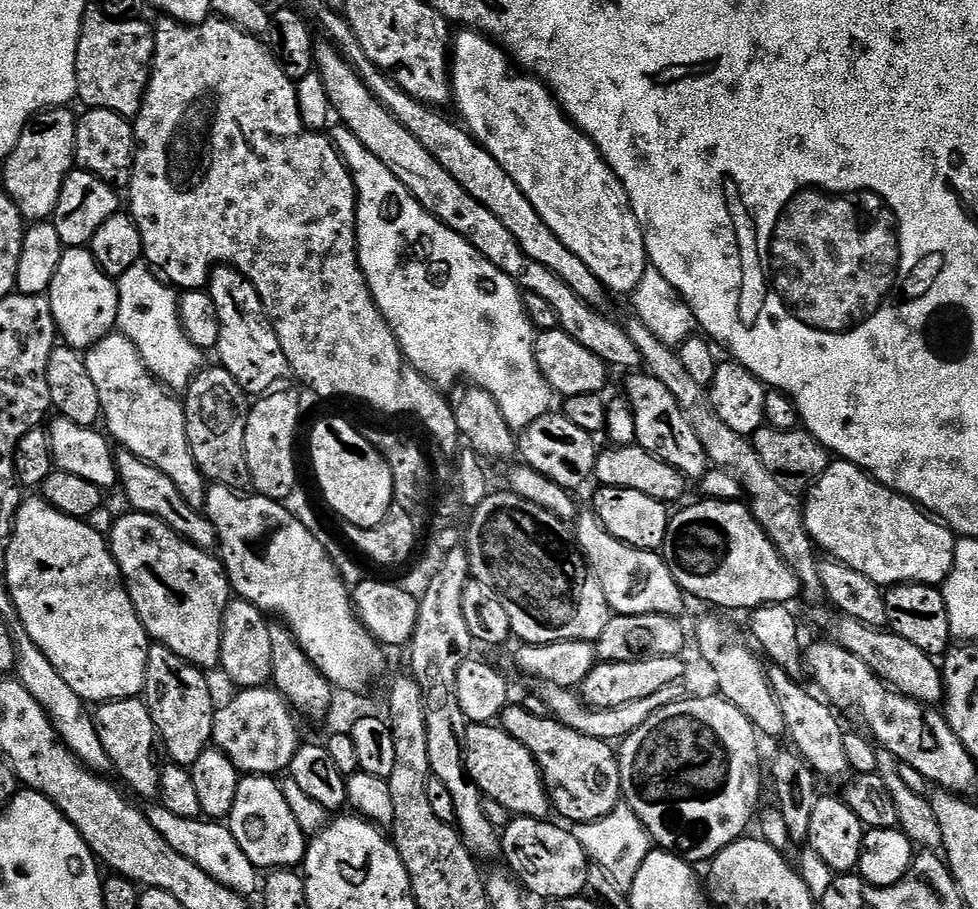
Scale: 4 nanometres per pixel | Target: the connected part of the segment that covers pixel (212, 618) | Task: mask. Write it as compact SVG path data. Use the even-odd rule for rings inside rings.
M131 510L125 513L124 517L120 516L115 521L110 533L110 547L142 626L155 643L165 644L170 650L174 650L174 654L178 654L178 658L186 658L186 662L197 668L215 669L222 654L224 615L234 596L223 563L211 551L194 546L189 540L170 530L158 518Z

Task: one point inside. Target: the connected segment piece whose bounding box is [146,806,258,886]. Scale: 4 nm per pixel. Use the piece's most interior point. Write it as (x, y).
(211, 845)

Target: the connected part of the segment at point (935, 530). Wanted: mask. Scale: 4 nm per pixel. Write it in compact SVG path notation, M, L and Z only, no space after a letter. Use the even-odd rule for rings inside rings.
M833 459L826 474L818 478L803 501L804 521L812 543L825 557L840 560L850 570L866 574L870 582L881 586L893 584L935 584L943 585L954 566L957 537L951 528L929 513L921 510L907 496L900 496L890 491L884 484L879 484L864 469L848 460Z

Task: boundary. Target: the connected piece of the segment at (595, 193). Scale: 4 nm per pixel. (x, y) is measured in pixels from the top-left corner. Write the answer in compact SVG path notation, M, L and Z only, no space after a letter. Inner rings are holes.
M460 30L450 44L450 83L452 100L460 111L463 127L477 140L518 182L518 190L530 198L530 206L538 210L542 222L608 289L609 293L631 294L642 282L642 274L648 267L648 252L644 248L644 235L638 218L630 206L630 198L618 182L614 170L602 158L598 146L581 128L569 120L552 91L543 80L525 74L510 59L507 52L495 40L479 30Z

